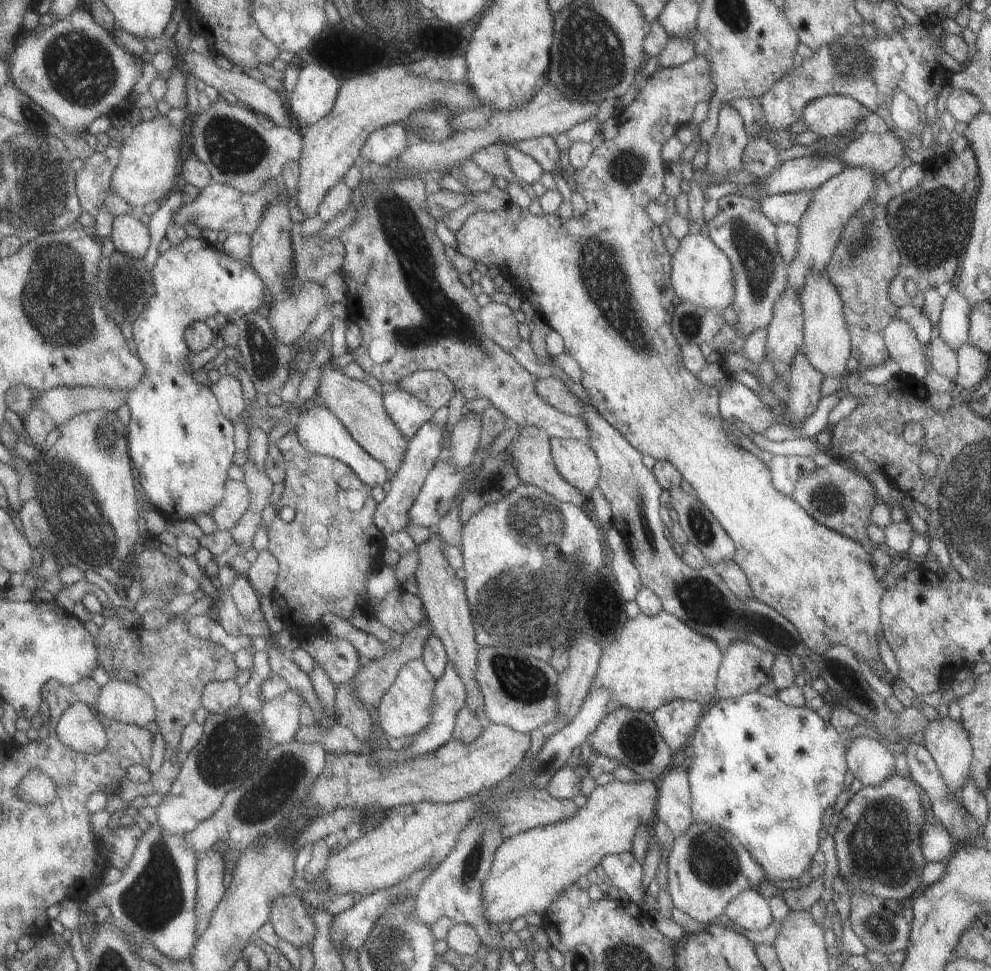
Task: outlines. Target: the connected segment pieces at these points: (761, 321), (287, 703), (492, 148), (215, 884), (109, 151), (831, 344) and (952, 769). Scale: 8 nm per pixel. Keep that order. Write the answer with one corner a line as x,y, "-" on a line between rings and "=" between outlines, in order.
728,193
718,201
718,212
706,222
705,231
710,240
730,259
735,274
735,295
730,308
738,314
738,336
766,327
772,318
774,304
786,289
787,265
776,248
776,225
762,214
756,195
749,198
=
296,689
276,696
274,700
265,698
264,706
258,712
264,718
270,738
277,745
294,740
300,728
303,727
300,716
304,705
307,705
306,697
=
494,143
486,148
477,150
470,159
480,168
494,176
502,176
507,181
516,182
521,186
521,181
511,171
509,160
505,155
505,147
502,143
=
210,849
201,856
199,867
199,897
197,900
197,933
199,938
210,928
214,913
225,900
226,858
224,853
=
99,147
96,154
85,161
84,168
77,171
78,196
86,211
96,215
106,204
121,154
121,148
=
824,273
810,274
799,298
803,308
803,344
800,353
825,378
845,375
846,361
851,356
851,340
842,314
842,300
838,296
838,290
834,290
834,284
=
950,717
935,719
923,730
924,746
940,771
951,795
963,787
971,772
973,750
966,729

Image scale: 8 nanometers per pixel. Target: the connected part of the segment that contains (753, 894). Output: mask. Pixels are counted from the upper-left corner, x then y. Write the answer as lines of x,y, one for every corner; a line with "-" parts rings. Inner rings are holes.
753,889
742,890
726,906
723,914
736,926
749,931
763,931
773,923
767,900

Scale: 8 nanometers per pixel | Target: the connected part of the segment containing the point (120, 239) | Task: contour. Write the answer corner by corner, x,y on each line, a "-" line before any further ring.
140,213
118,215
111,236
116,250
142,260
152,246
152,234
147,224
140,220

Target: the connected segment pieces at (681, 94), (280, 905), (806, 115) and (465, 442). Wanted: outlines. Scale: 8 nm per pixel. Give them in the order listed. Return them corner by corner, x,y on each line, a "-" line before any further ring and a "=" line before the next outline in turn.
694,56
689,61
679,64
675,67
658,68
648,80
636,80
639,84
640,93
634,102
627,104
620,113
618,120
619,132
616,138
604,139
601,146
594,149
592,156
588,159
586,166
576,170
575,180
577,191
584,197
588,209
582,218
570,218
570,220
562,219
556,213
532,214
528,207
519,207
515,204
508,204
505,208
499,208
493,211
476,211
471,214
462,224
459,231
456,232
458,241
458,251
474,260
474,262
482,262
487,267
498,266
502,272
510,274
520,288
526,288
532,292
532,296
528,296
533,303
534,310
544,318
551,326
552,330
558,332
562,336
567,355
572,356
578,366
580,366
582,375
582,385
586,389
587,396
590,398
591,405
614,427
619,430
623,437
642,454
649,454
655,460
671,462
682,475
686,482
694,488
694,494
698,500
714,515
722,528
730,535
734,541
735,551
733,561
738,563
742,572
746,575
748,584
752,589
754,598
761,603
767,604
770,608
777,610
782,616
785,616
799,632
800,638
805,642
805,646
809,650
813,650
816,654
821,655
834,645
846,645
851,648
858,656
861,656
872,669
880,680
885,680
886,668
882,664
878,653
878,634
881,634
881,612
879,604
885,591
885,582
881,582
874,574
874,563
871,561
870,553
872,550
870,545
862,544
854,539
848,538
819,522
816,522
792,497
791,495
782,494
774,488
771,481
771,472
766,462
762,458
743,449
739,444
734,444
726,438
724,428
725,420
721,417
719,411
719,392
716,386
705,385
695,374
692,374
685,366
682,358
681,344
675,339
671,329
671,320
673,310
675,309
672,300
677,294
670,284
671,273
671,256
664,246
664,239
660,233
659,225
655,224
648,213
646,206
650,202
656,201
656,198
662,194
664,190
664,179
668,165
662,162
661,148
662,145
676,134
676,131
686,123
690,123
694,106
698,102
710,102
710,98
715,93
715,86
710,76
710,63
704,56
=
299,895
281,896
273,904
270,921
281,938
296,947
313,949
318,926
=
827,95
821,98
816,98
812,102
808,102
802,108
802,114
798,118
798,122
802,121
807,126
807,130
817,134
821,138
833,137
836,134
842,135
842,132
850,130
856,126
856,122
864,116
864,106
853,100
852,98
844,97
843,95
=
470,412
463,415
451,434
452,452
448,461
459,469
469,468
474,462
474,454
480,442
482,432
481,413

